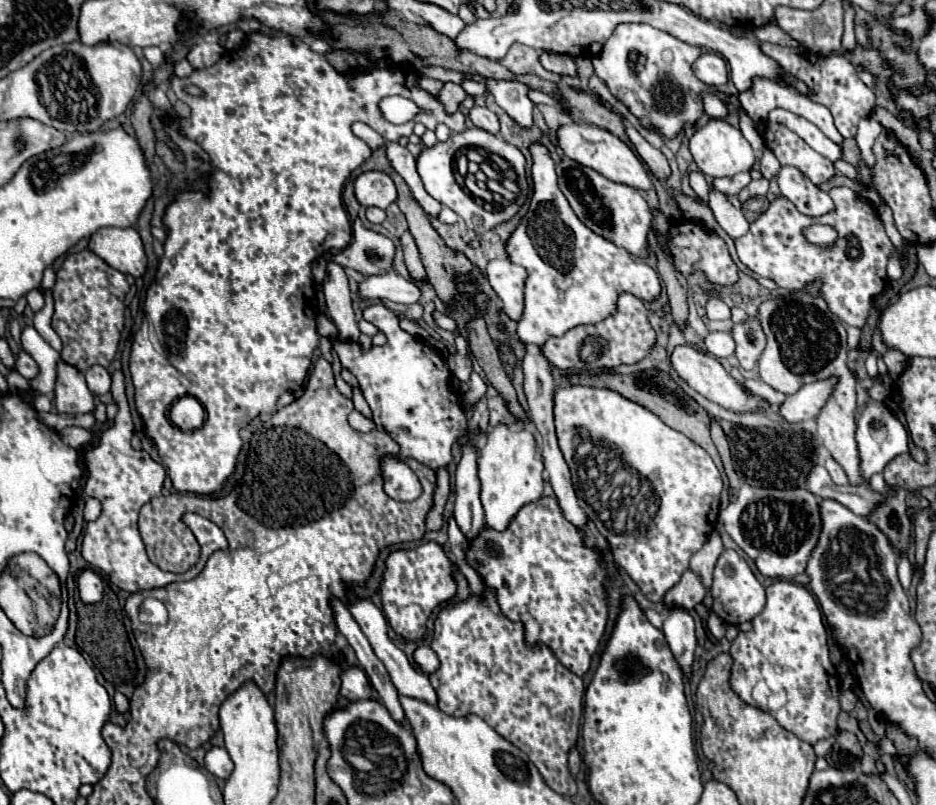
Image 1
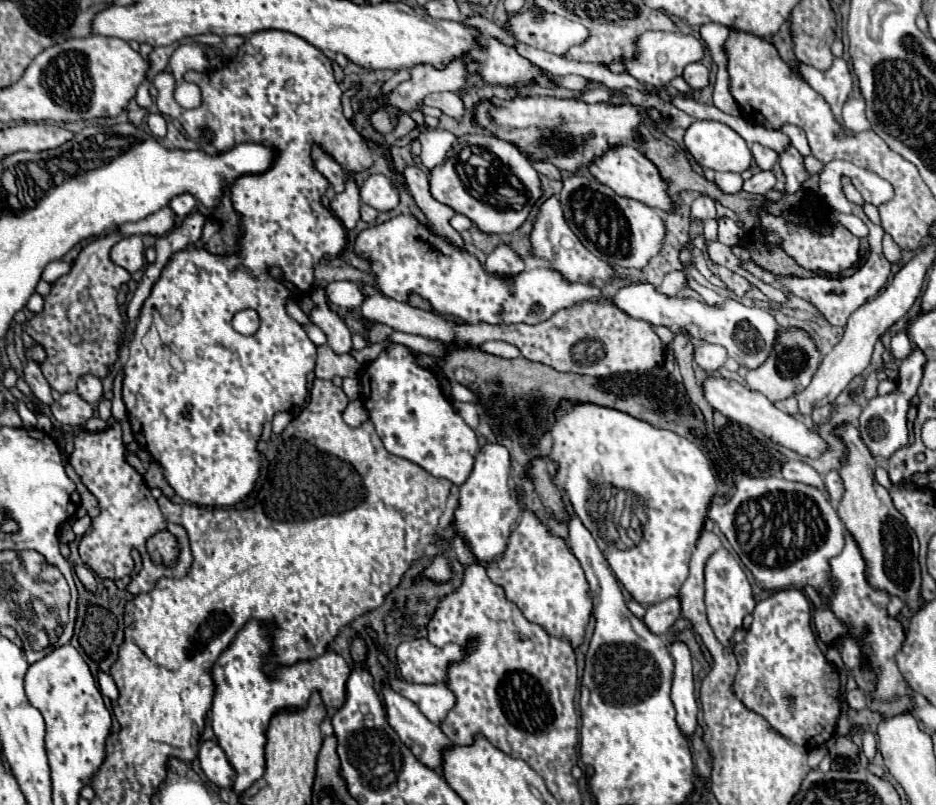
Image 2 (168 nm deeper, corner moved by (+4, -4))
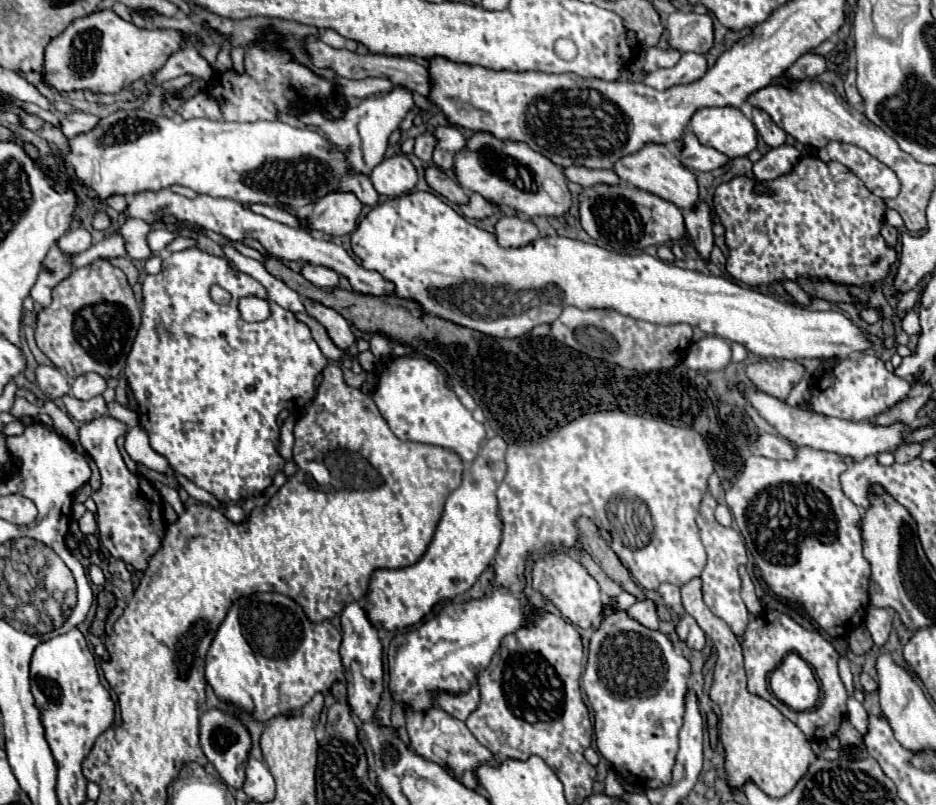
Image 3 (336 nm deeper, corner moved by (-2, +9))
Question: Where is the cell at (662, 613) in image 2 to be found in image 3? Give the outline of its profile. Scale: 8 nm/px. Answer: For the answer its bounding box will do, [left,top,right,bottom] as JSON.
[628,598,660,630]

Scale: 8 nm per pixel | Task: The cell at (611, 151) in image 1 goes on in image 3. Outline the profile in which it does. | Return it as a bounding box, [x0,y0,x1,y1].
[614,144,698,208]

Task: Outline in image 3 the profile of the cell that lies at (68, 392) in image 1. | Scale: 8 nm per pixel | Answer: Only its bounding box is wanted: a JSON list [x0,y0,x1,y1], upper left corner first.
[62,394,106,422]

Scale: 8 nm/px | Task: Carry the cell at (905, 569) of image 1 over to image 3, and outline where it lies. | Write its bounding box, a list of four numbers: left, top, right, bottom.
[866,608,896,648]

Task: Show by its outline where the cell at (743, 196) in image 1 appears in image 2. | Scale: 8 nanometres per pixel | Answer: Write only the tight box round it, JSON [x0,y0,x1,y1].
[744,171,776,195]

